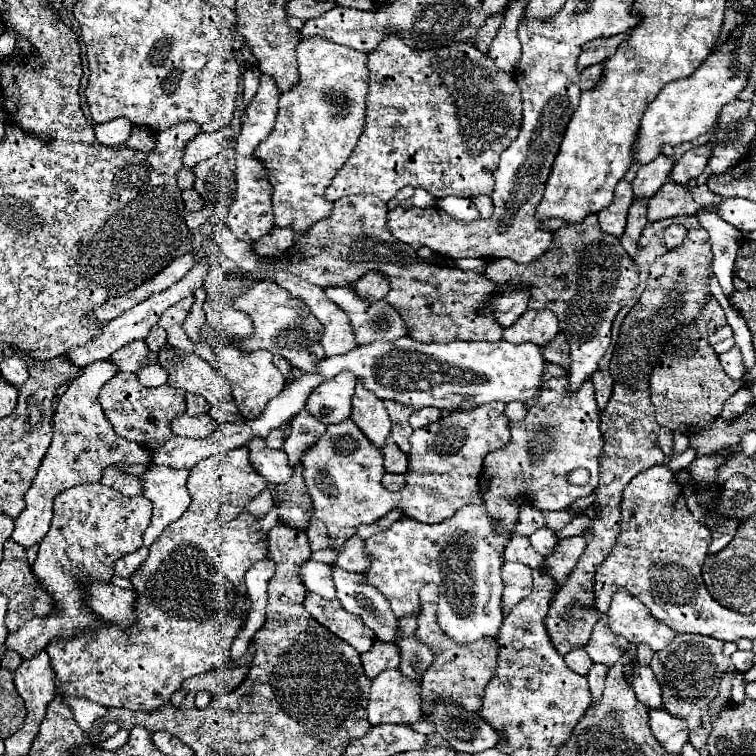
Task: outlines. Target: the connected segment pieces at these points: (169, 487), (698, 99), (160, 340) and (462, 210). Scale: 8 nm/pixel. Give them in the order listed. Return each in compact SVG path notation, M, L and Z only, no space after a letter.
M149 463L145 467L145 473L139 475L139 479L141 479L143 497L153 501L151 525L143 535L143 545L149 547L169 523L177 521L187 511L191 497L185 487L187 481L185 469L173 469L173 467Z
M731 37L717 53L709 55L707 61L703 61L703 65L691 77L685 77L685 79L665 85L661 89L659 97L649 103L649 107L641 119L637 141L633 147L635 163L647 165L655 157L661 155L663 145L675 147L675 145L681 145L687 141L695 141L697 137L709 133L715 127L721 109L727 103L731 103L733 99L737 99L739 91L743 91L745 85L747 85L745 73L737 73L737 69L735 69L733 37Z
M155 327L155 329L149 333L149 337L145 339L145 343L147 343L147 347L149 347L151 351L159 351L161 345L165 343L165 339L167 339L167 333L165 333L161 327Z
M445 197L445 199L439 199L439 207L449 213L451 217L459 219L459 221L477 221L481 215L479 215L479 209L475 207L475 203L471 199L463 199L463 197Z

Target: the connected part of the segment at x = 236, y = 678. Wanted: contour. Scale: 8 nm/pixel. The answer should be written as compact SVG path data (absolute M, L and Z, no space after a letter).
M247 665L241 667L231 667L231 669L217 669L217 671L207 671L195 677L189 677L183 685L187 693L199 693L199 691L209 691L211 695L223 695L231 693L245 681L249 673Z

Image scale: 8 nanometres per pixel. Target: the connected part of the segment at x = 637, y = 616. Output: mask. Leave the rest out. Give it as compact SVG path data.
M625 591L613 597L607 617L611 633L625 637L633 645L645 643L653 651L665 649L675 637L673 629L651 617L649 609L645 609L645 605L641 605L641 601L635 597L629 597Z

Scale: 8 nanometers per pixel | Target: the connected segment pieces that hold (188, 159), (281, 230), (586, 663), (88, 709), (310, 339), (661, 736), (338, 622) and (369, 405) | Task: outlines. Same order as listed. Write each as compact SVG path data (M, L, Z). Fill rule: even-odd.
M225 127L221 131L213 131L213 133L199 133L195 139L191 139L187 143L185 155L183 155L183 165L193 169L199 161L211 159L213 155L225 151L231 141L233 141L231 127Z
M275 225L267 235L261 237L261 241L257 241L257 245L253 249L255 249L257 255L275 257L275 255L283 253L291 245L293 245L293 229Z
M579 647L579 649L569 651L569 653L565 655L565 663L567 663L567 665L573 665L573 671L575 671L575 673L581 673L581 675L587 675L589 669L591 669L591 665L593 665L593 661L591 661L591 657L587 655L587 649L585 649L585 647Z
M63 697L63 699L73 709L73 717L75 717L77 725L83 731L93 729L95 719L101 717L101 715L105 715L105 707L99 707L93 701L89 701L89 699L75 699L75 697Z
M257 281L245 295L233 299L233 309L245 311L253 321L253 335L237 341L237 347L241 351L267 349L273 355L285 357L293 367L301 371L313 369L315 361L325 355L321 349L323 325L317 321L317 317L313 317L313 313L301 299L293 297L275 281Z
M651 709L649 711L649 725L651 725L655 739L669 753L675 753L675 755L681 753L681 749L689 737L689 729L683 719L677 719L677 717L665 713L665 709Z
M309 593L305 599L305 609L315 621L325 625L331 633L353 645L359 653L365 653L373 647L375 635L361 617L345 611L339 599L323 599L321 595Z
M357 383L357 387L355 387L351 419L365 433L365 437L373 445L377 445L377 449L381 449L385 445L389 431L391 431L389 413L385 409L383 401L373 397L373 393L369 393L361 383Z

